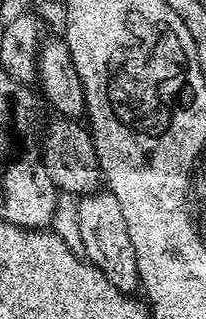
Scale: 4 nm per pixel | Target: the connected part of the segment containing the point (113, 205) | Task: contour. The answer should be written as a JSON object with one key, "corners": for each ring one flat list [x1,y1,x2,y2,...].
{"corners":[[103,188,94,194,82,195,77,205,77,230,81,232,82,257,92,262,122,294,134,295,140,289,137,252,133,252,129,224,125,224,125,215,121,213,121,204,117,204,117,196]]}

